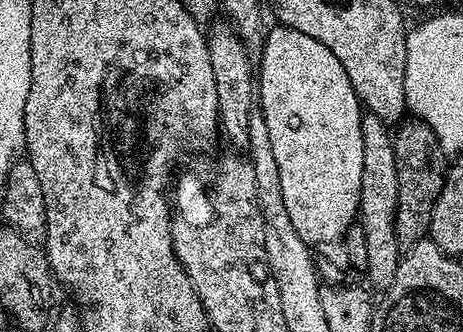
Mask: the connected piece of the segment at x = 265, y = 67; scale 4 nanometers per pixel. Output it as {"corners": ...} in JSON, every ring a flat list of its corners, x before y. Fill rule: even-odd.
{"corners":[[276,24,274,28,266,30,263,47,258,54,259,61,257,57,257,107,263,113,265,127,269,127,269,143,273,143,273,155,277,159,277,175,281,175,281,196,285,199,289,219,297,230,297,235,301,235,301,239,305,239,308,245,317,247,321,243,340,241,347,230,356,224,361,195,361,119,364,110,361,108,353,83,349,83,349,75,345,75,345,67,337,63,337,55,333,55,333,51,329,51,325,43,317,43,317,39,301,35,301,31,290,29,287,25]]}

